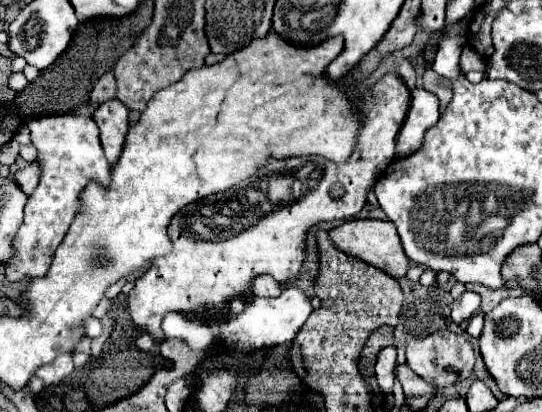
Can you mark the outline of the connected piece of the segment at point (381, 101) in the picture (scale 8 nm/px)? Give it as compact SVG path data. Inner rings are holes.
M386 72L372 88L368 88L366 100L372 102L372 108L366 112L366 126L362 128L358 146L346 164L338 166L322 156L270 160L254 176L232 186L230 190L200 198L198 202L192 202L178 210L168 224L168 236L172 242L170 254L154 258L152 266L140 278L136 278L134 290L128 294L128 310L134 326L142 328L154 338L156 344L160 344L164 342L162 318L168 312L188 314L198 320L224 320L228 316L228 304L232 300L252 294L252 280L256 276L268 274L280 284L294 278L306 260L306 232L318 222L350 220L352 216L356 216L366 204L368 188L394 160L394 142L410 106L410 90L396 72ZM336 182L346 188L346 194L342 198L330 196L330 188Z

